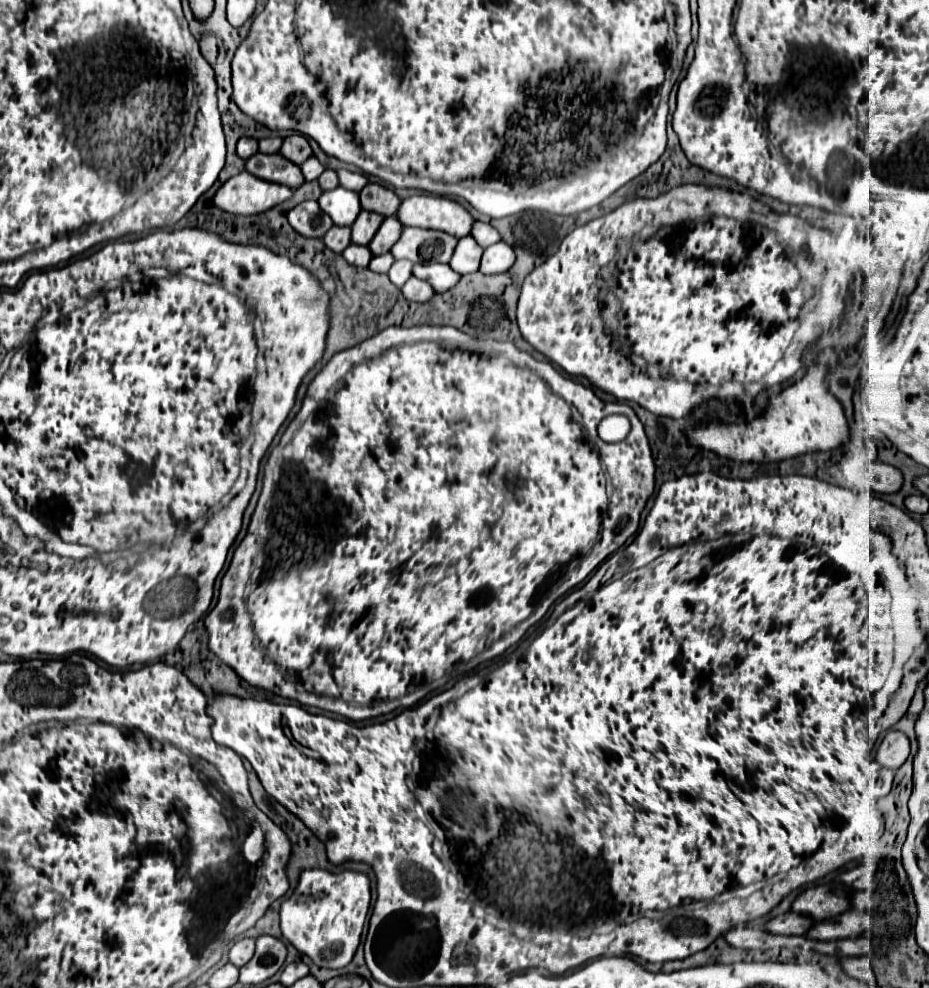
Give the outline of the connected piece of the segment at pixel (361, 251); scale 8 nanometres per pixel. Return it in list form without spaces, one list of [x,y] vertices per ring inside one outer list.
[[[351,244],[351,246],[343,252],[343,258],[345,258],[349,264],[353,264],[353,266],[367,268],[369,262],[371,262],[371,258],[373,258],[373,254],[371,254],[371,250],[369,250],[367,246],[355,246],[355,244]]]

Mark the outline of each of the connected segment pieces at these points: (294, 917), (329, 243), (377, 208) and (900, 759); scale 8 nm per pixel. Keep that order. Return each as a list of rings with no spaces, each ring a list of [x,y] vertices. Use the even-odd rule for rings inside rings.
[[[303,870],[299,876],[299,886],[295,888],[291,900],[285,900],[281,904],[283,938],[289,940],[299,952],[307,954],[317,966],[343,968],[351,962],[359,946],[361,930],[369,912],[369,902],[371,902],[371,890],[369,890],[369,878],[365,874],[359,874],[359,872],[331,874],[327,870]]]
[[[333,226],[333,228],[329,230],[329,234],[325,234],[323,242],[325,242],[325,246],[331,248],[333,252],[341,254],[341,252],[351,244],[351,228]]]
[[[369,184],[369,186],[365,186],[359,192],[359,198],[361,198],[363,210],[371,210],[371,212],[377,212],[381,216],[393,216],[393,214],[397,214],[399,204],[401,204],[401,198],[393,190],[385,188],[381,184]]]
[[[899,730],[887,732],[887,736],[877,748],[877,762],[881,766],[897,770],[899,766],[903,766],[907,756],[909,756],[909,738]]]

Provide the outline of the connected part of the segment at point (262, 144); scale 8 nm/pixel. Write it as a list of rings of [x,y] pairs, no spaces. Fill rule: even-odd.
[[[279,136],[263,138],[263,140],[259,140],[259,152],[263,152],[263,154],[277,154],[281,150],[281,144],[283,144],[283,138],[279,138]]]

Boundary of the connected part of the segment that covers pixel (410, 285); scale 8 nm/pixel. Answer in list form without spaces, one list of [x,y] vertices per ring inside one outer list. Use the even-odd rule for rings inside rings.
[[[409,278],[407,284],[401,288],[401,292],[407,300],[413,300],[413,302],[427,302],[435,296],[435,290],[431,288],[431,284],[419,278]]]

